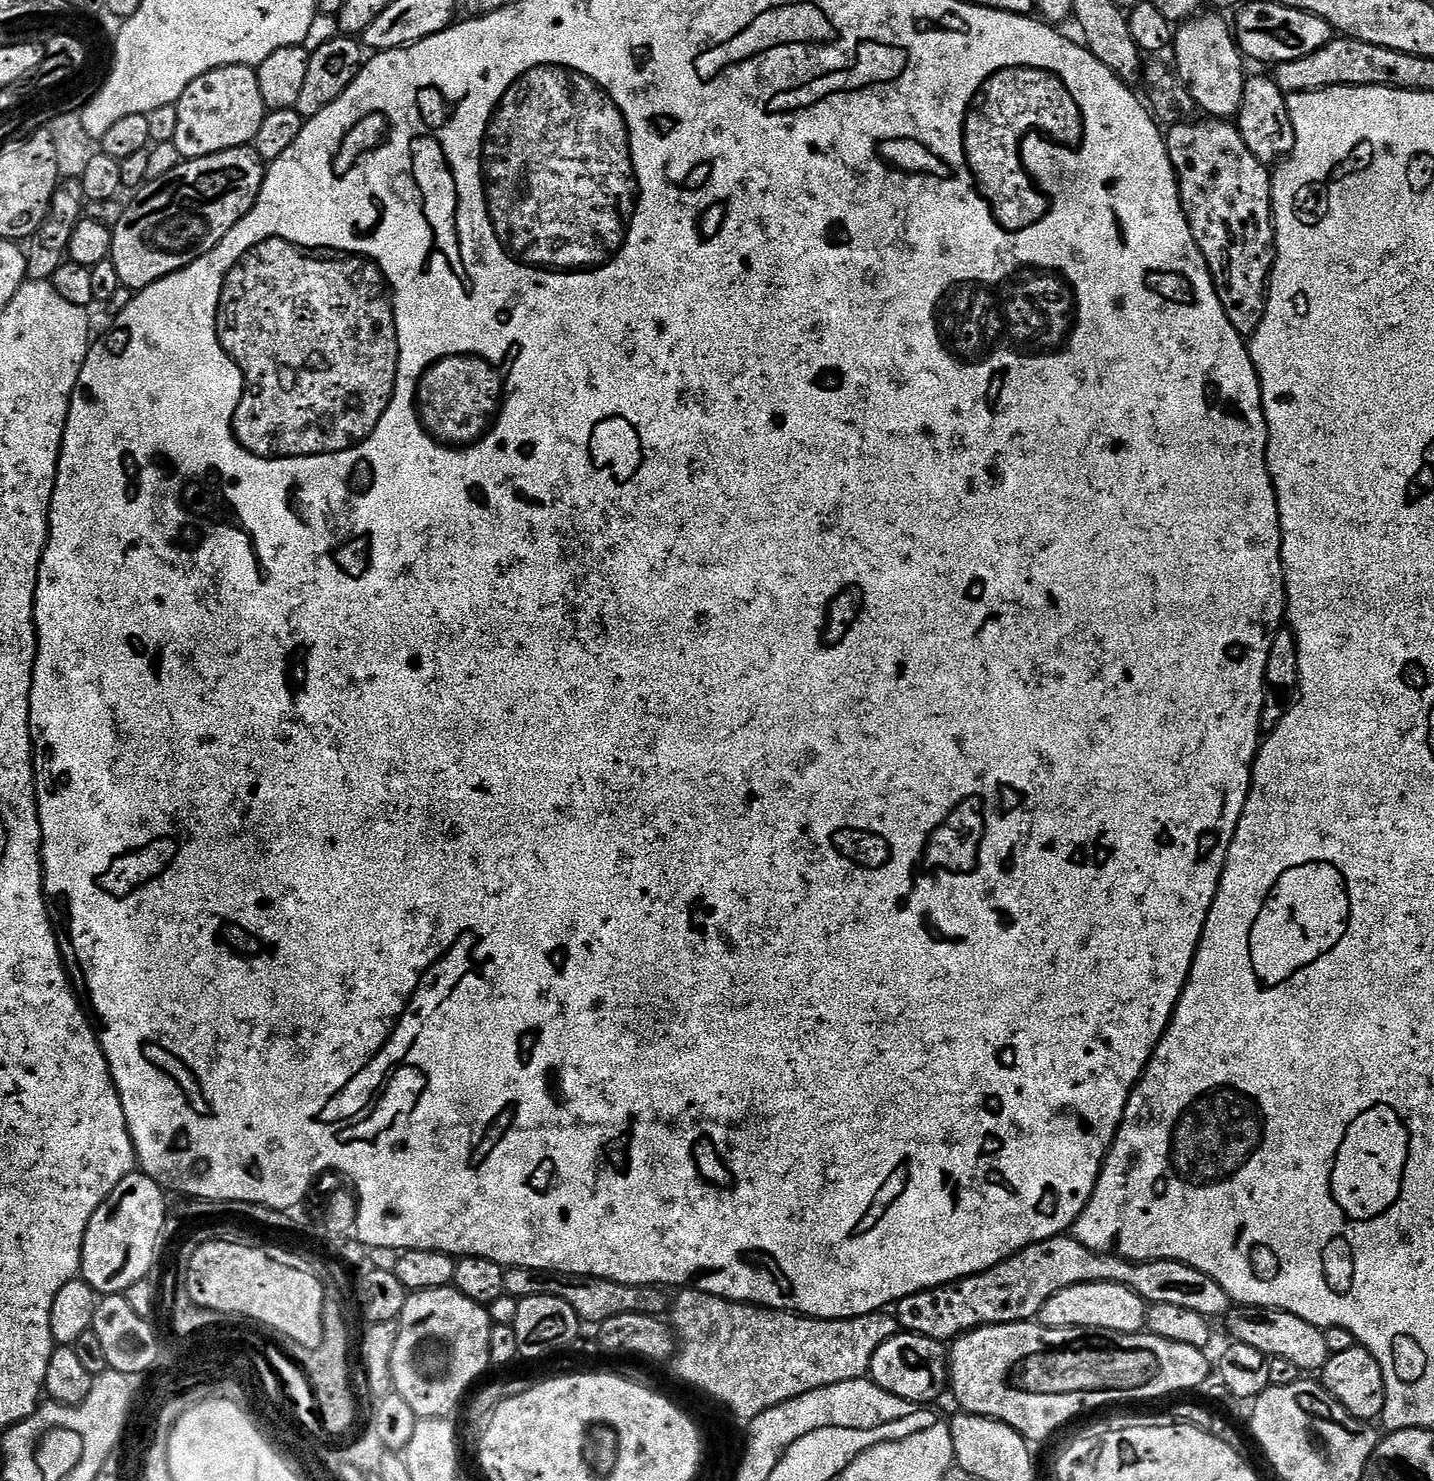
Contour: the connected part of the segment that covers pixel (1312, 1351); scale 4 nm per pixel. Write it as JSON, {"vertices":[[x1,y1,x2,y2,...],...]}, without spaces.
{"vertices":[[1236,1306,1229,1311,1226,1323,1235,1343,1254,1346,1254,1350,1269,1358,1286,1358,1294,1362,1301,1373,1316,1374,1326,1366,1330,1353,1326,1346,1324,1329,1306,1322,1306,1318,1298,1318,1298,1314,1290,1314,1282,1308]]}

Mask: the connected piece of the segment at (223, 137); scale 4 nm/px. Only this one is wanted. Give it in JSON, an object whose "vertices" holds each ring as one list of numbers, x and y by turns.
{"vertices":[[222,66,194,78,174,105,176,129,170,136,178,146,178,154,184,160,197,160,210,154,225,152,231,148,251,145,266,115,262,102,262,90,258,90,256,68]]}

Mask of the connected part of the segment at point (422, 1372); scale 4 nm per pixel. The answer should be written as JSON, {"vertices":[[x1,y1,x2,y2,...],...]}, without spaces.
{"vertices":[[454,1286,447,1288,435,1288,434,1290,422,1290,421,1292,411,1293,406,1302,406,1306,402,1306,402,1314,399,1318,400,1329,398,1330,398,1340,394,1345,392,1358,392,1387,395,1395,406,1398,406,1403,410,1406,410,1410,414,1410,417,1418,448,1418,453,1414,452,1411,460,1404,460,1399,464,1395,469,1395,468,1387,483,1374,484,1371,490,1368,490,1338,493,1323,488,1316,488,1310,485,1305,474,1302,470,1298,466,1298,466,1294,462,1294]]}

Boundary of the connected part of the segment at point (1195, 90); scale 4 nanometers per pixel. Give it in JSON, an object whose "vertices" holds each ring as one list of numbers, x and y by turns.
{"vertices":[[1197,15,1185,20,1174,32,1174,71,1188,88,1197,109,1212,118,1232,118,1242,106,1246,79,1245,57,1240,51,1233,29,1220,16]]}

